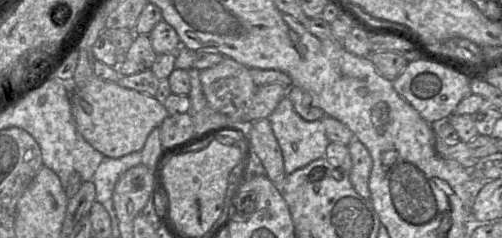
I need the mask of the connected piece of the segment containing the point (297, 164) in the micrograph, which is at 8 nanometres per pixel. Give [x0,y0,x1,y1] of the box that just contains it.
[268,97,330,175]

